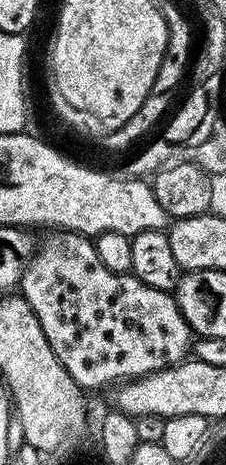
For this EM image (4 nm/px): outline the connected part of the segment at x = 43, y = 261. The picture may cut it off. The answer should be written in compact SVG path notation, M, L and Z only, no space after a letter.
M58 230L45 234L48 235L41 242L39 239L32 257L29 258L28 264L24 268L24 275L20 278L18 290L26 300L26 304L30 304L30 308L34 308L34 316L38 316L38 324L42 324L42 332L46 332L46 340L50 340L50 348L54 348L54 356L58 356L62 368L66 368L66 372L70 372L70 376L79 384L81 390L91 392L91 390L100 390L103 386L112 388L131 379L144 378L146 375L166 369L168 366L176 366L189 357L190 351L193 349L194 335L186 324L175 297L169 291L150 288L150 284L142 284L142 280L138 280L131 272L126 274L110 272L110 268L106 268L106 264L102 264L102 259L98 257L95 241L87 234L76 234L72 230Z

